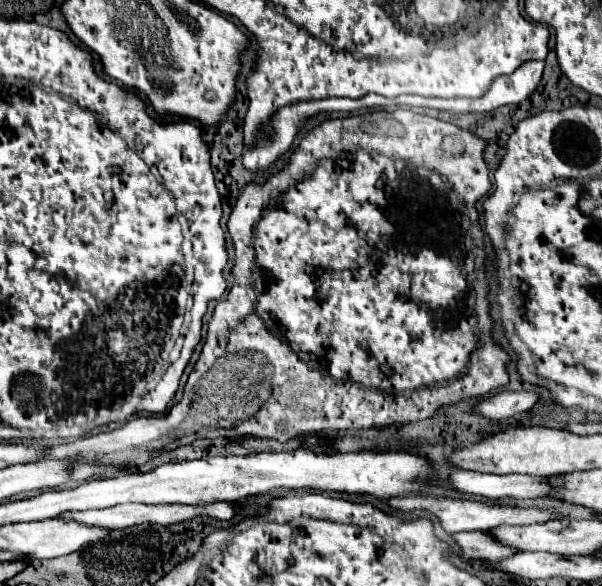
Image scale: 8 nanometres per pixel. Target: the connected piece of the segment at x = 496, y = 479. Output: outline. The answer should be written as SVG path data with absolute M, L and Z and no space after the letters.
M458 470L448 476L448 484L458 492L480 494L486 498L540 498L550 496L554 486L550 478L530 474L482 474L470 470Z

